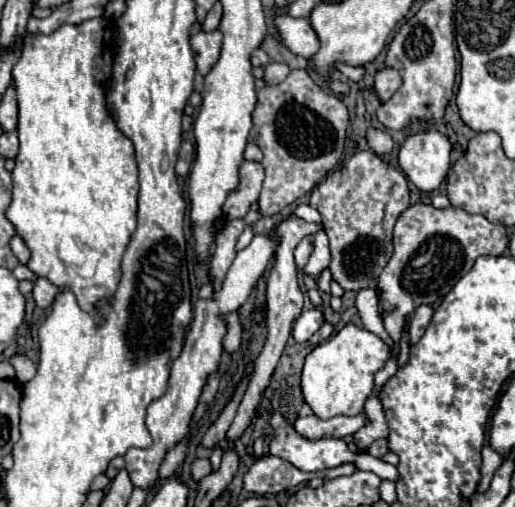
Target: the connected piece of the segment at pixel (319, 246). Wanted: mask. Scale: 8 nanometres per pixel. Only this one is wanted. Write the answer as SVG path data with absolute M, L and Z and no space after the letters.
M323 229L315 234L314 239L314 250L311 257L306 266L299 271L315 277L329 267L331 254L329 249L329 240Z

